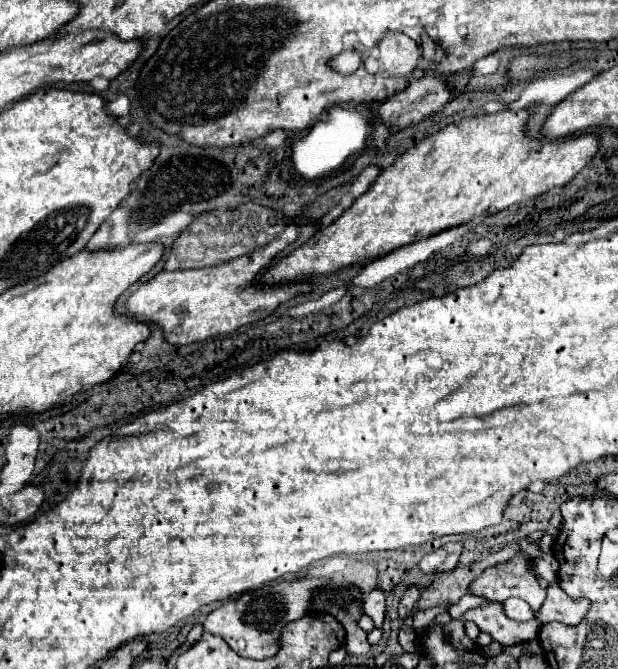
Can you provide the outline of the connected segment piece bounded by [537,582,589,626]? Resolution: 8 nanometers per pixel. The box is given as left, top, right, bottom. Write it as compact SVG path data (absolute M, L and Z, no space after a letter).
M555 582L547 588L547 600L537 614L537 620L541 620L543 624L563 622L567 626L577 626L583 620L583 616L587 614L587 608L589 608L587 600L569 598L561 590L561 586Z

